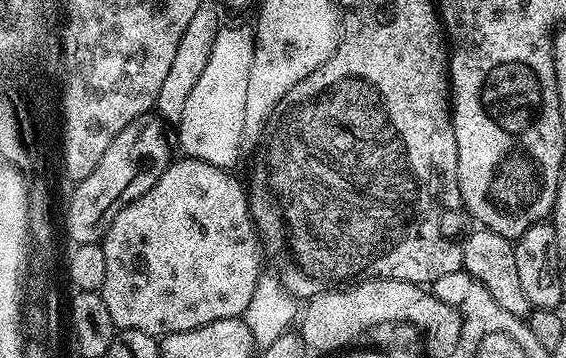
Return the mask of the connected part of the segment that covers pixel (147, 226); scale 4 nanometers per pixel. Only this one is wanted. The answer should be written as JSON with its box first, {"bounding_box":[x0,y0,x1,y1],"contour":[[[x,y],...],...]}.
{"bounding_box":[100,157,263,337],"contour":[[[181,157],[181,160],[170,162],[168,169],[135,201],[131,201],[118,215],[111,220],[108,227],[105,228],[105,237],[100,245],[103,249],[103,258],[107,265],[107,271],[103,276],[103,285],[100,292],[103,297],[103,305],[107,305],[107,313],[111,313],[111,321],[114,328],[123,331],[142,331],[154,337],[164,337],[171,333],[180,331],[190,331],[199,329],[211,321],[223,321],[224,319],[235,319],[244,316],[245,309],[251,301],[251,293],[255,293],[257,280],[262,278],[261,263],[263,264],[263,255],[257,237],[256,228],[253,226],[253,219],[249,216],[249,196],[246,188],[236,179],[229,175],[226,168],[207,165],[198,159]]]}

